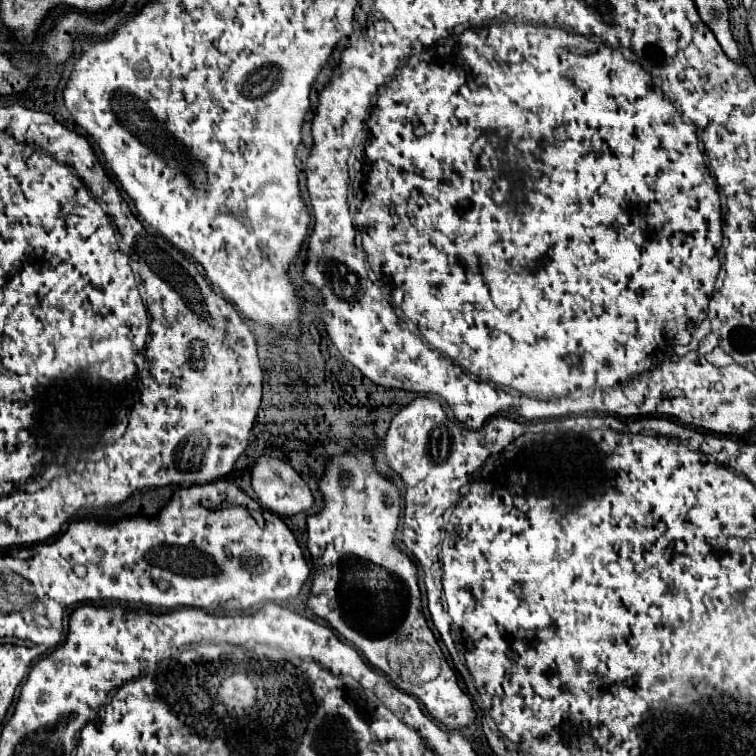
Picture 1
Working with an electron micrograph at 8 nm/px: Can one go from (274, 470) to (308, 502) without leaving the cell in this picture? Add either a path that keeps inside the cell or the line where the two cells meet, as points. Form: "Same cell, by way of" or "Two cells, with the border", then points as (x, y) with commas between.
Same cell, by way of (297, 481)

